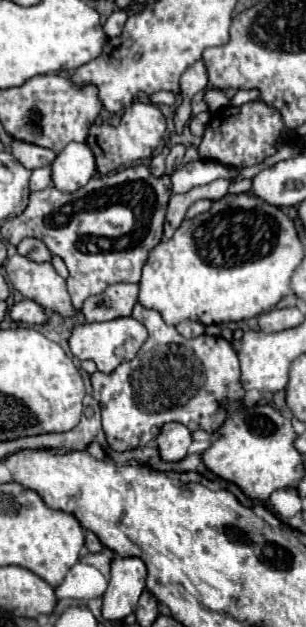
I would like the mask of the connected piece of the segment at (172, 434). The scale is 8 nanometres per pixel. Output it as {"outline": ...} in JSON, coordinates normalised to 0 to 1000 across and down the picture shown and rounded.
{"outline":[[[536,676],[516,695],[516,718],[536,737],[601,734],[614,711],[627,708],[627,692],[601,676]]]}

